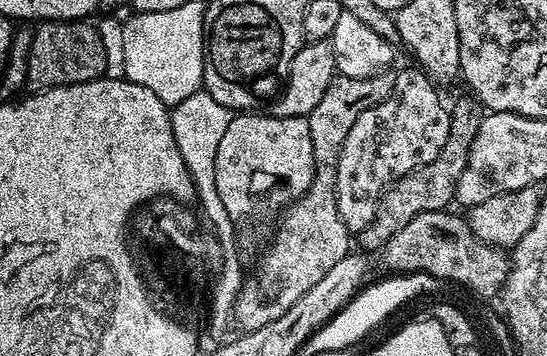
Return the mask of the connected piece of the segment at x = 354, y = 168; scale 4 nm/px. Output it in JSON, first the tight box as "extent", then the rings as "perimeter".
{"extent":[335,67,449,235],"perimeter":[[[420,67],[399,72],[393,79],[393,90],[383,103],[363,111],[355,127],[343,139],[343,151],[337,164],[335,195],[339,216],[350,234],[360,235],[375,219],[381,195],[403,175],[420,165],[431,163],[443,151],[449,134],[449,109],[437,94],[438,86]]]}

